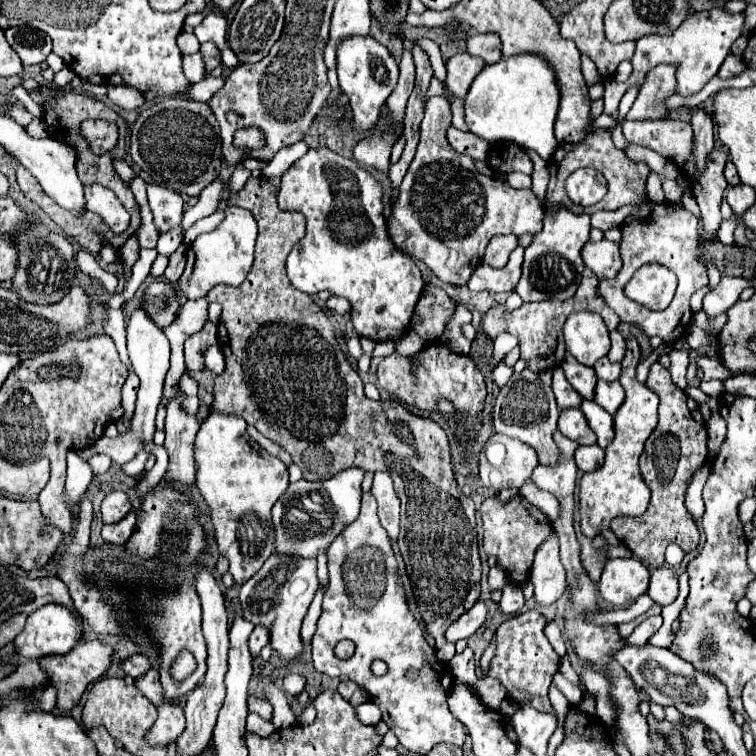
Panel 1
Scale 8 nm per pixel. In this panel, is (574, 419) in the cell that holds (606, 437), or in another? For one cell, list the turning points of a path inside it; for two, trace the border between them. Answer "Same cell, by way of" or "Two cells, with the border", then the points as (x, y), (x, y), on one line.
Two cells, with the border (580, 408), (581, 411), (585, 414), (586, 420), (589, 422), (589, 427), (596, 433), (597, 444)

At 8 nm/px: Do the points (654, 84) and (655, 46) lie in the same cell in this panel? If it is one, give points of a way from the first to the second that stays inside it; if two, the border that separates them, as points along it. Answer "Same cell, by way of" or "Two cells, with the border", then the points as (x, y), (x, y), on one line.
Two cells, with the border (640, 86), (644, 83), (644, 80), (648, 72), (650, 72), (658, 65), (676, 64), (678, 66), (676, 73), (676, 93)

